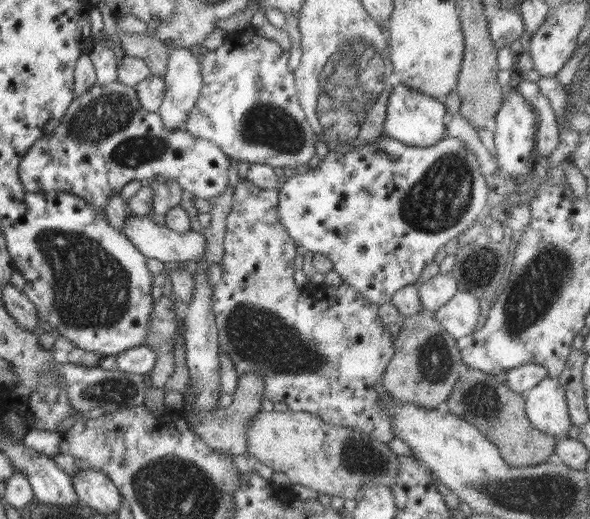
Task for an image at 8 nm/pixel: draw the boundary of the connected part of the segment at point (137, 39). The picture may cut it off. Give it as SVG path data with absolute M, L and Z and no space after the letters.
M121 33L121 46L125 55L146 62L152 75L165 77L171 48L147 33Z

